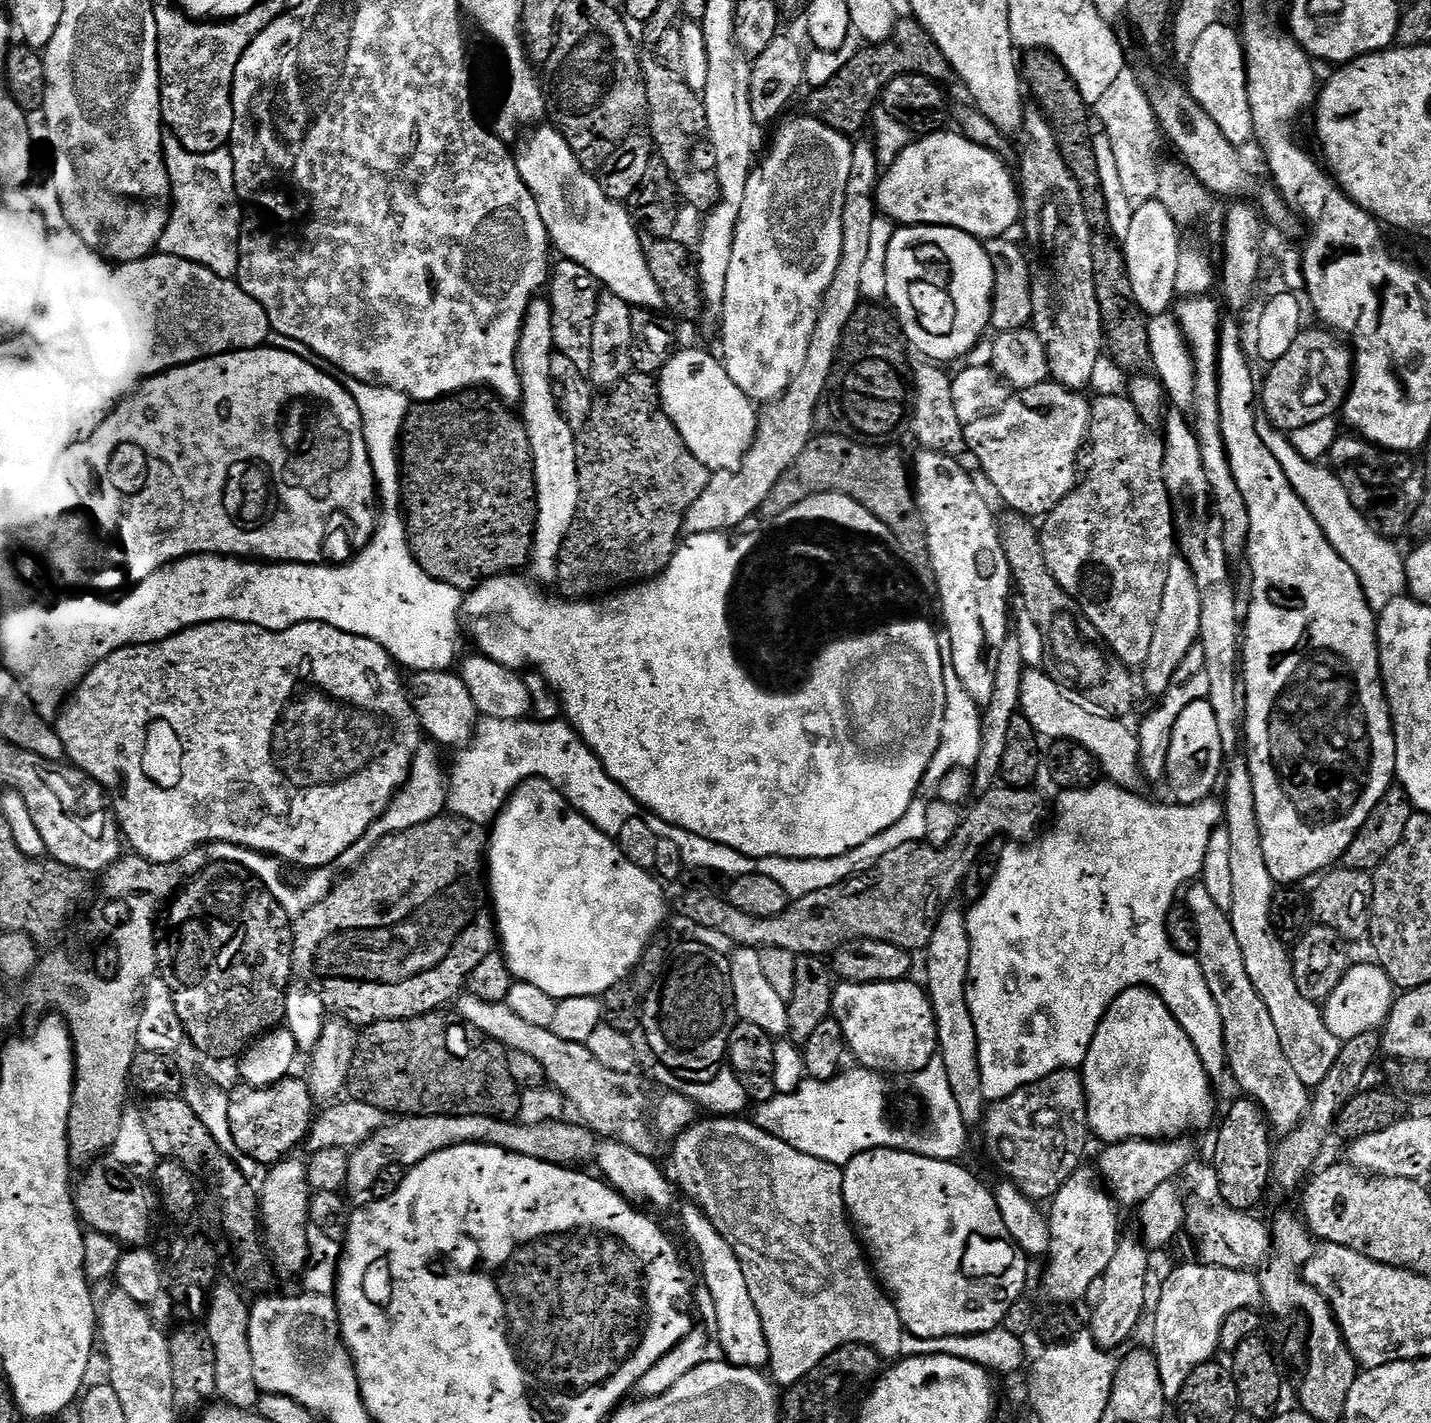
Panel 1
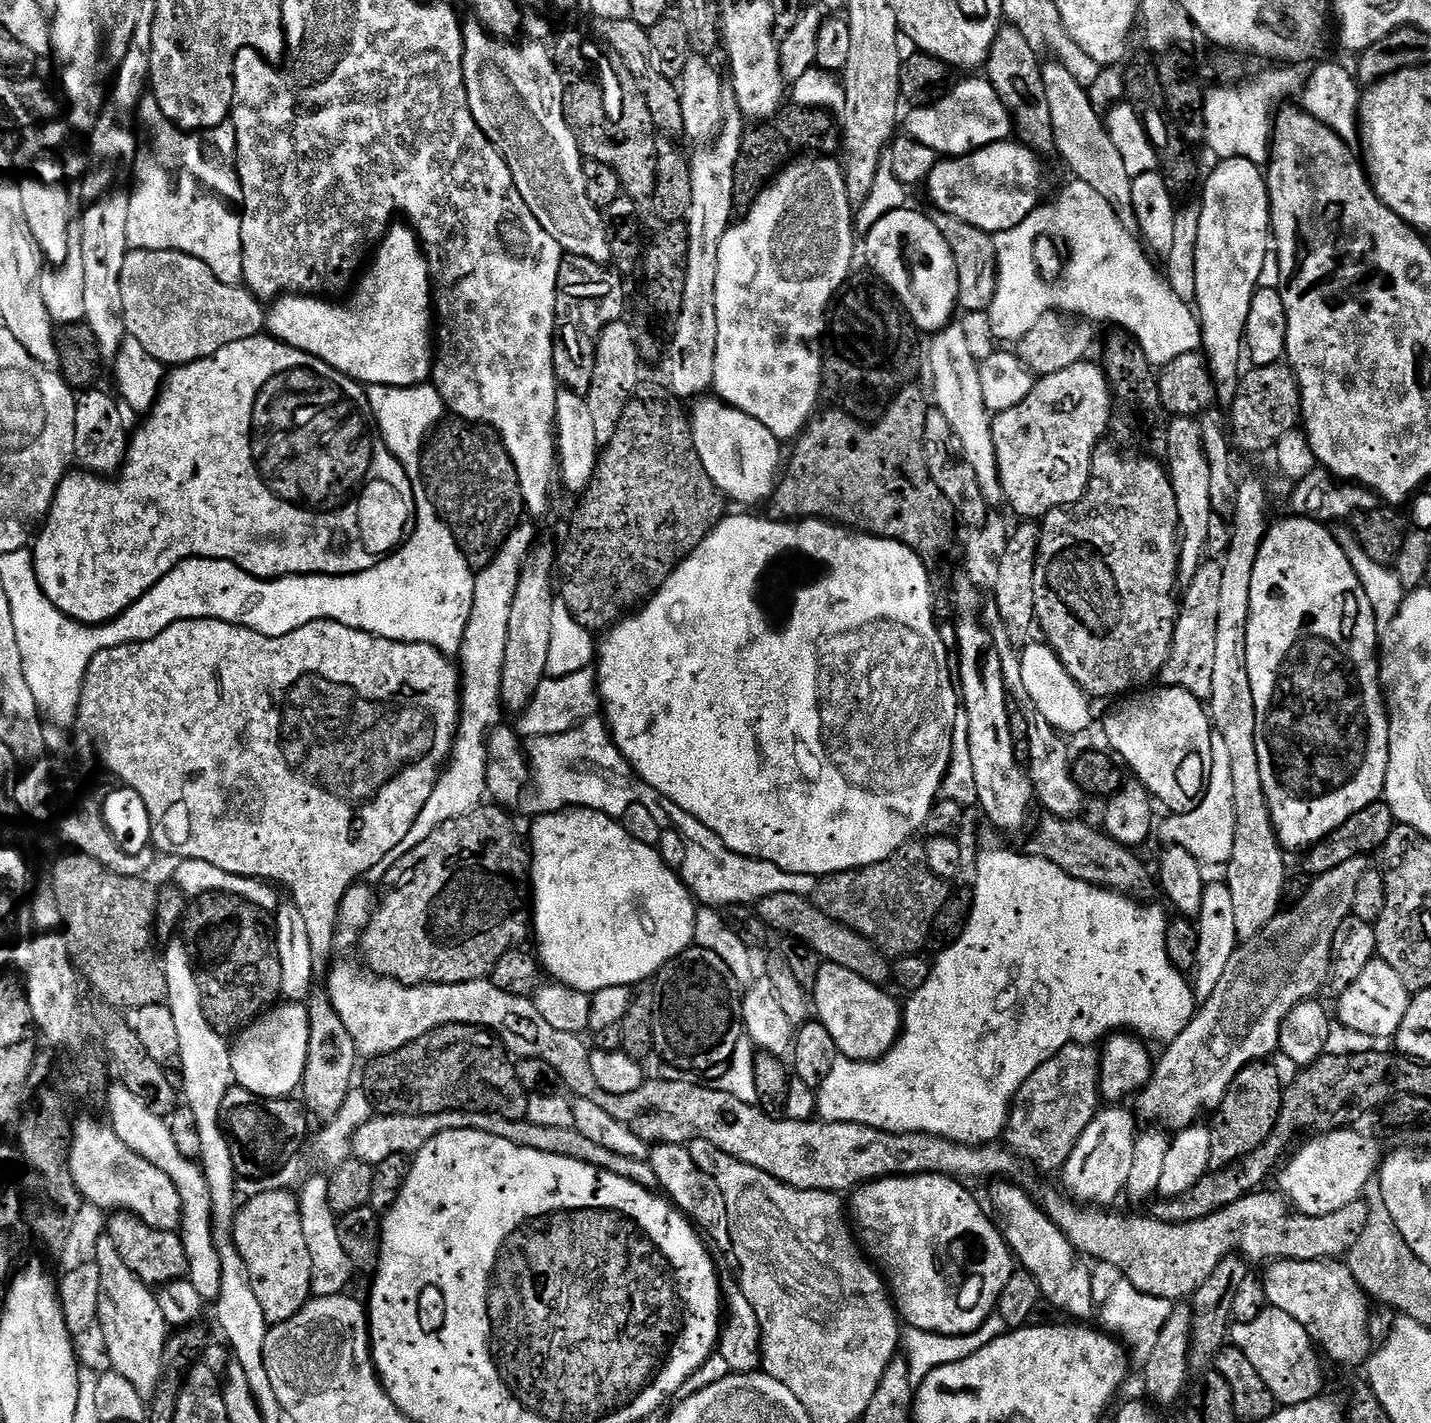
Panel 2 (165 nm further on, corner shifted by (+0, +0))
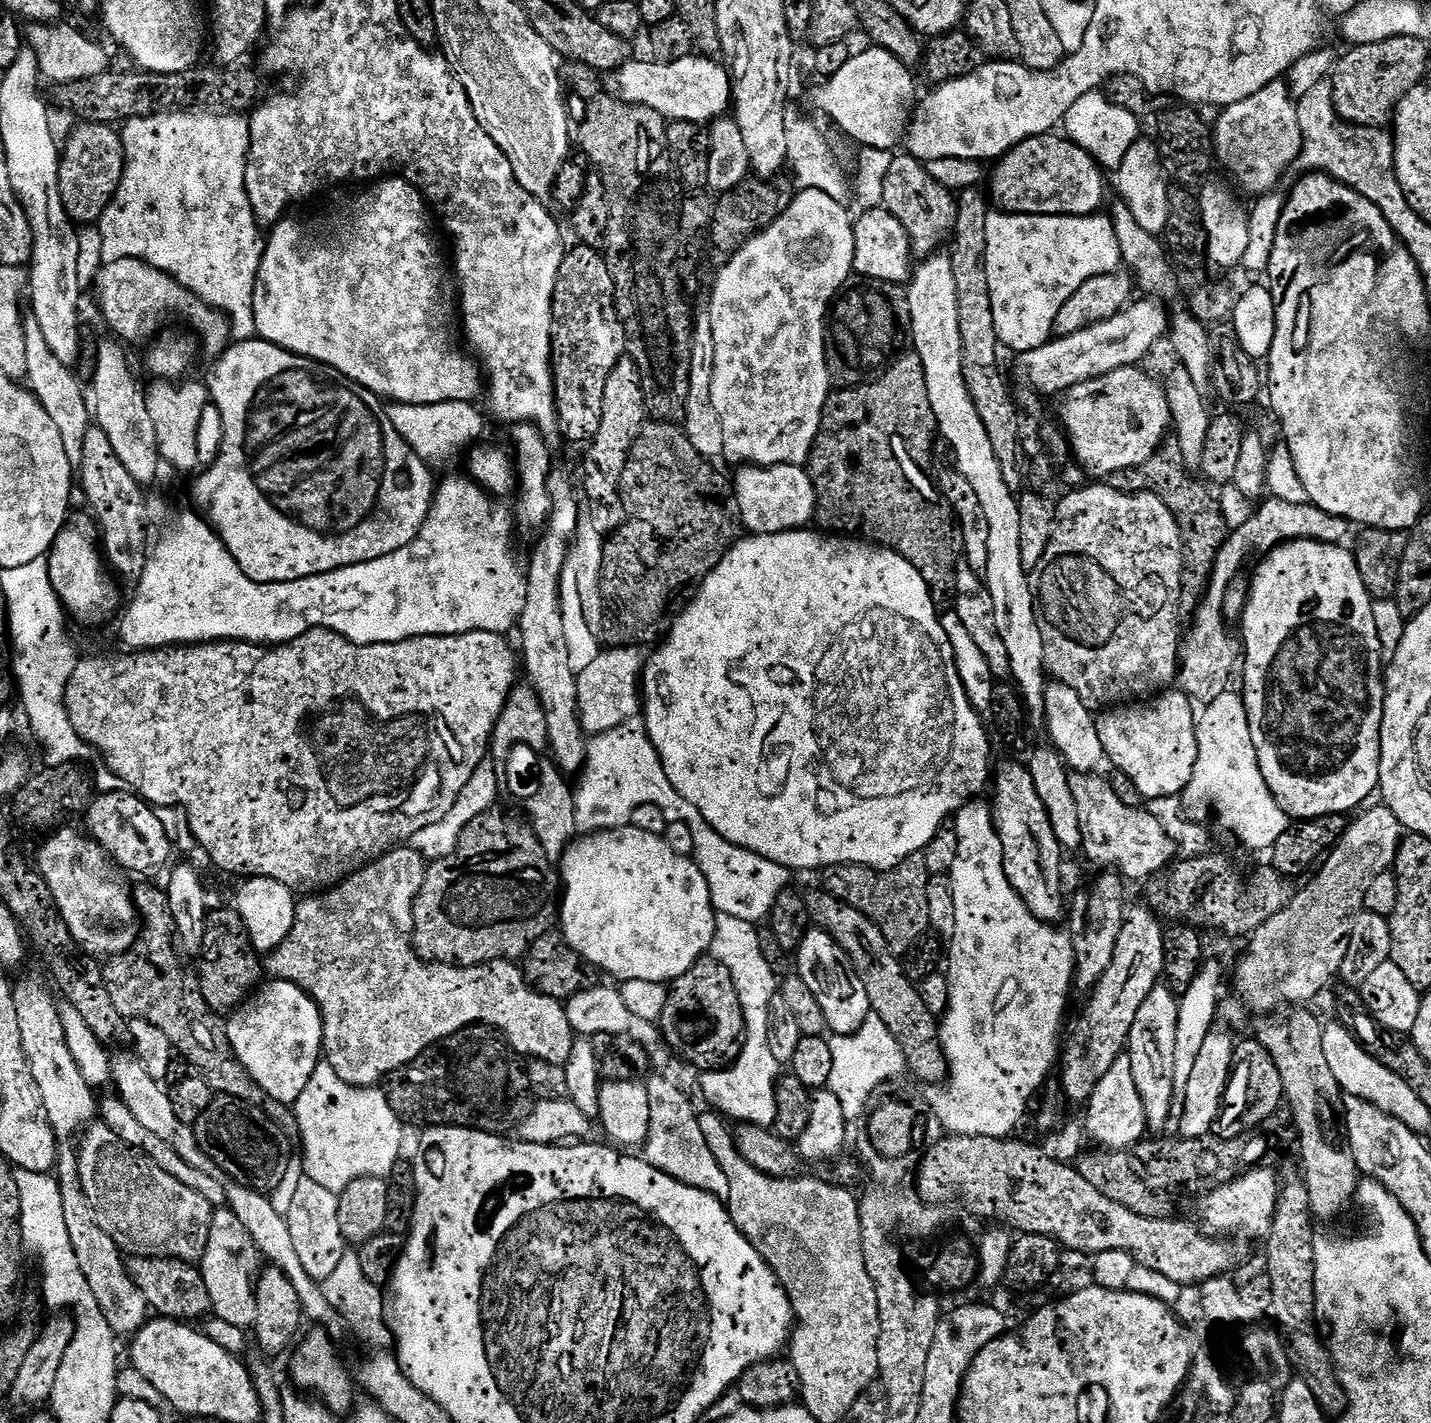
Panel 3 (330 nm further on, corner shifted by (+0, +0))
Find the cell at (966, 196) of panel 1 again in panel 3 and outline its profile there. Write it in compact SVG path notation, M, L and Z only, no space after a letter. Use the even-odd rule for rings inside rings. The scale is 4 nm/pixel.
M1056 135L1035 136L1024 140L1000 157L995 165L996 173L990 176L990 200L999 211L1017 212L1019 216L1095 216L1103 209L1100 207L1104 204L1105 173L1095 157L1079 148L1073 140Z

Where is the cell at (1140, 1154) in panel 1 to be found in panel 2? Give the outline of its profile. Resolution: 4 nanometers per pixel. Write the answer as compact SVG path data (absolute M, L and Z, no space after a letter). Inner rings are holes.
M1359 856L1334 866L1330 874L1315 877L1308 893L1293 908L1285 907L1277 912L1257 936L1236 947L1217 988L1201 1003L1186 1030L1165 1047L1167 1050L1157 1059L1151 1079L1137 1093L1135 1100L1139 1110L1136 1112L1141 1121L1159 1119L1172 1124L1176 1132L1191 1127L1200 1118L1202 1108L1219 1108L1242 1069L1271 1057L1268 1055L1279 1049L1281 1024L1286 1015L1302 1001L1313 999L1327 983L1332 966L1332 943L1342 922L1352 915L1354 890L1358 890L1358 882L1369 867L1369 861Z

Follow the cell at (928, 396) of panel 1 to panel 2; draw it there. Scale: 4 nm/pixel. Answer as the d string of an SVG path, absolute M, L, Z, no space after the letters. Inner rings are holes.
M932 410L928 413L926 422L926 434L924 435L924 453L928 459L930 478L942 490L942 494L950 502L950 506L956 512L956 519L961 525L980 530L987 524L990 517L990 505L982 494L982 486L978 484L978 474L974 472L974 466L964 457L962 442L943 413Z

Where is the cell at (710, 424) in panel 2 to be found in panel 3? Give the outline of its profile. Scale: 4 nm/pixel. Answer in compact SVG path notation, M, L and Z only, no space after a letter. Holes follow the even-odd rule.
M775 464L774 466L744 466L739 469L736 480L734 476L734 491L738 502L739 523L749 533L778 534L779 532L793 532L796 528L803 528L813 523L816 514L816 491L807 471L798 464Z

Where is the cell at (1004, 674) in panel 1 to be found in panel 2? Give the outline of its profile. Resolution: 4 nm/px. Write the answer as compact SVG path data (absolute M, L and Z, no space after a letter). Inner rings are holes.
M1022 522L1009 535L1006 549L1000 560L999 577L992 591L993 605L999 610L1000 625L1012 648L1022 650L1031 641L1036 626L1034 606L1034 570L1040 546L1040 529L1032 522ZM1033 524L1033 525L1032 525Z

